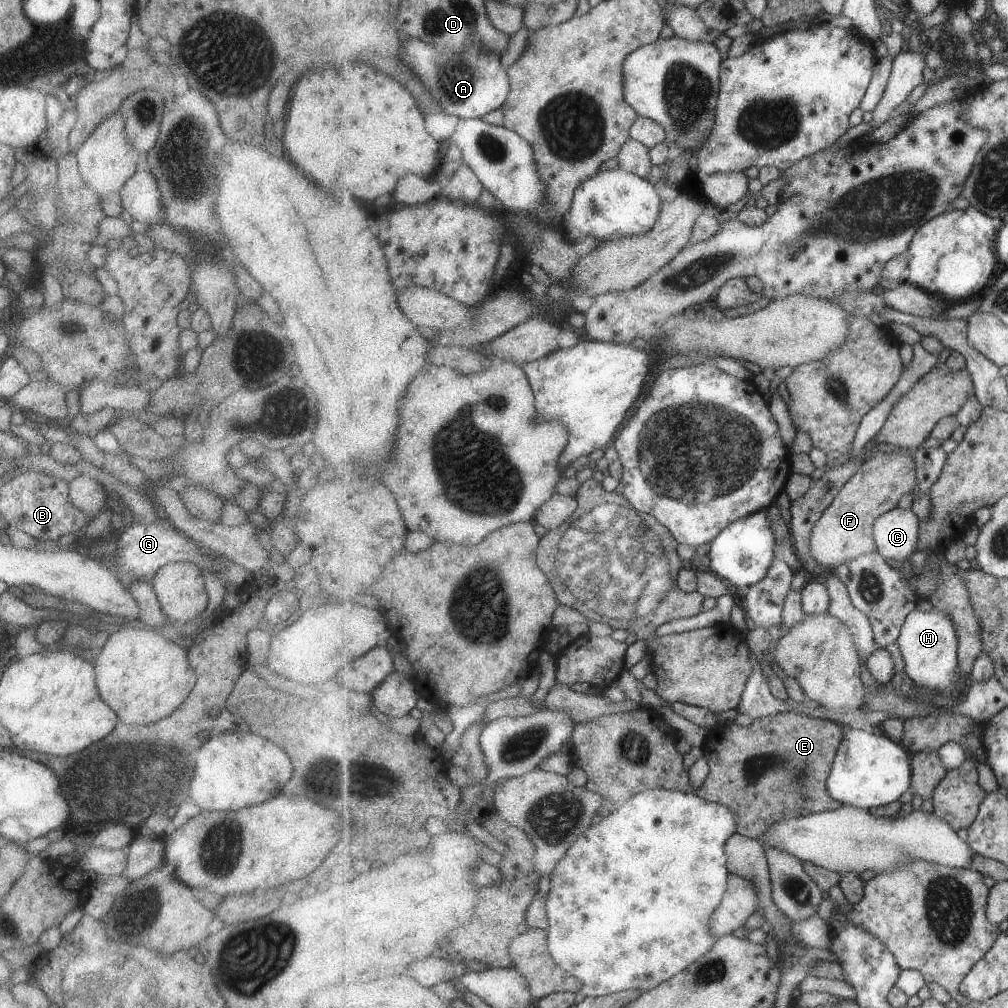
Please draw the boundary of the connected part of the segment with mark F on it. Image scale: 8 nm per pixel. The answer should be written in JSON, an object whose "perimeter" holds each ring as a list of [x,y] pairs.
{"perimeter":[[[896,451],[889,452],[889,454],[881,453],[879,456],[871,458],[869,462],[865,462],[865,466],[861,466],[857,470],[857,474],[845,484],[845,488],[839,492],[839,496],[825,510],[813,529],[810,549],[817,562],[833,572],[841,564],[845,564],[849,560],[857,560],[863,554],[871,554],[871,552],[877,554],[878,548],[874,537],[874,525],[883,514],[899,506],[899,500],[905,494],[913,493],[918,485],[916,468],[916,457],[911,456],[911,451],[903,452],[903,455],[901,455],[901,452]]]}

